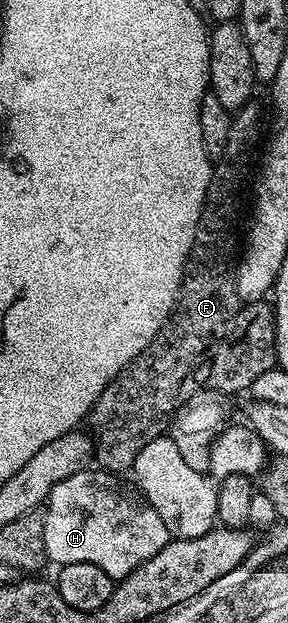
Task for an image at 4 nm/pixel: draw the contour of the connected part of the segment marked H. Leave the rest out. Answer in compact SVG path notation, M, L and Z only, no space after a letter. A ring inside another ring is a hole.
M88 468L69 476L69 480L61 480L61 484L53 487L46 500L43 514L48 563L56 567L69 564L97 564L101 572L105 572L112 580L118 580L129 576L129 572L145 564L149 556L157 556L157 552L161 552L161 548L165 548L165 544L172 541L171 533L165 528L161 516L157 516L157 512L153 512L151 505L144 502L142 497L134 493L126 494L119 487L119 481L120 479L110 472Z

